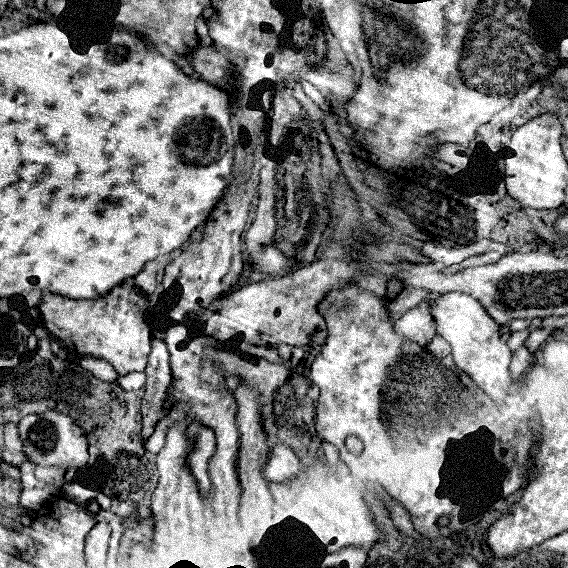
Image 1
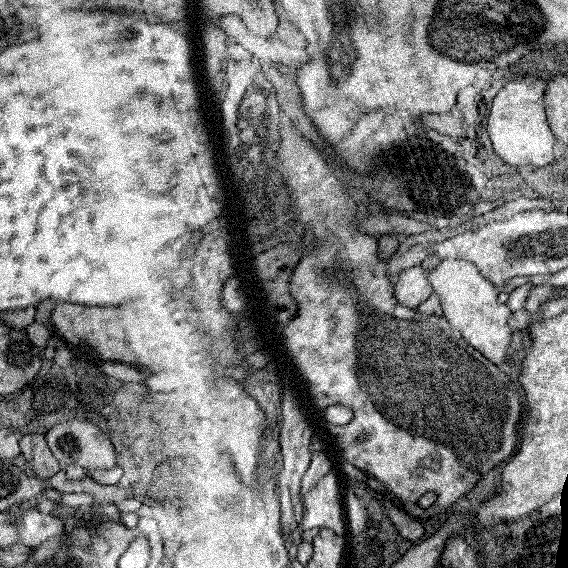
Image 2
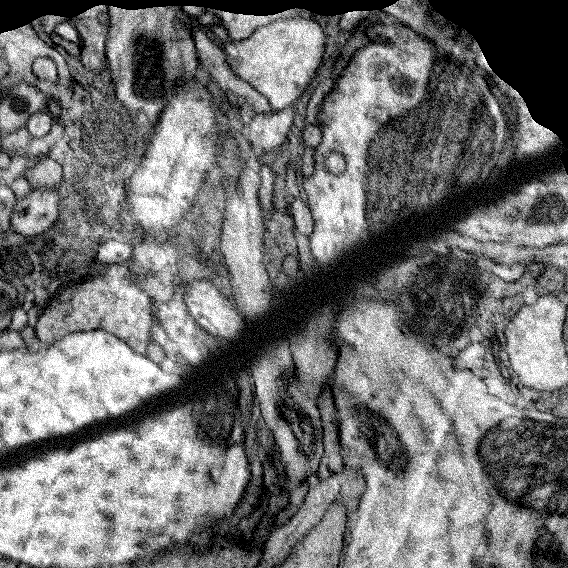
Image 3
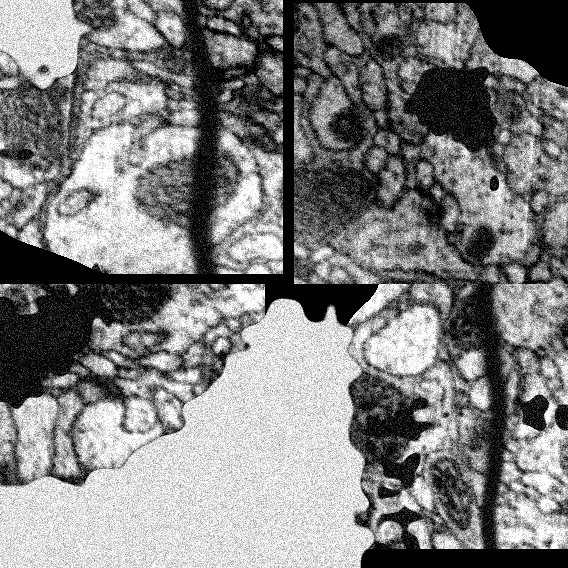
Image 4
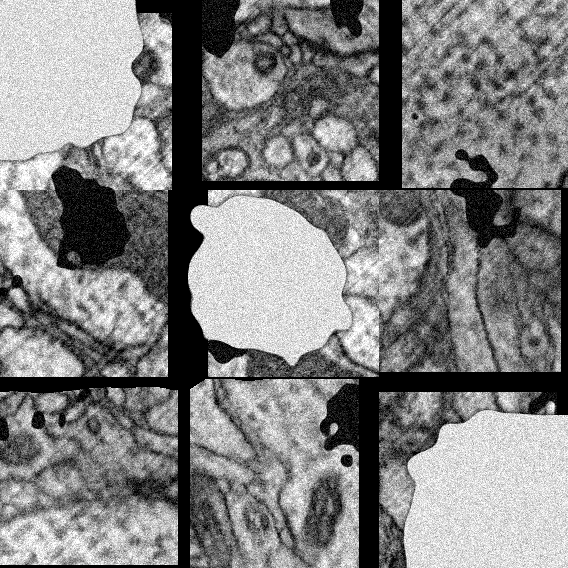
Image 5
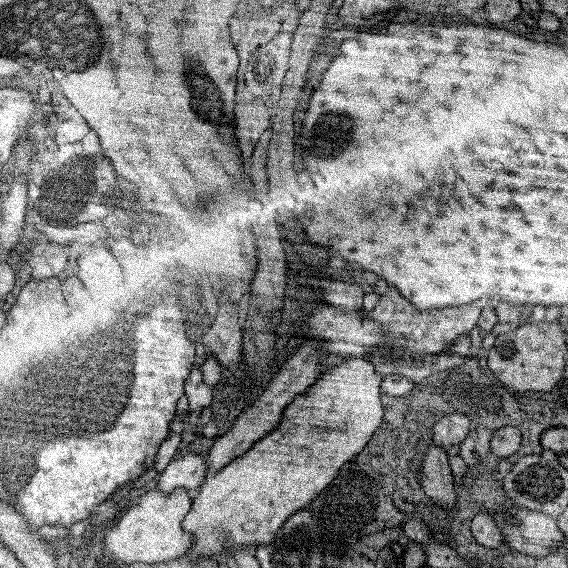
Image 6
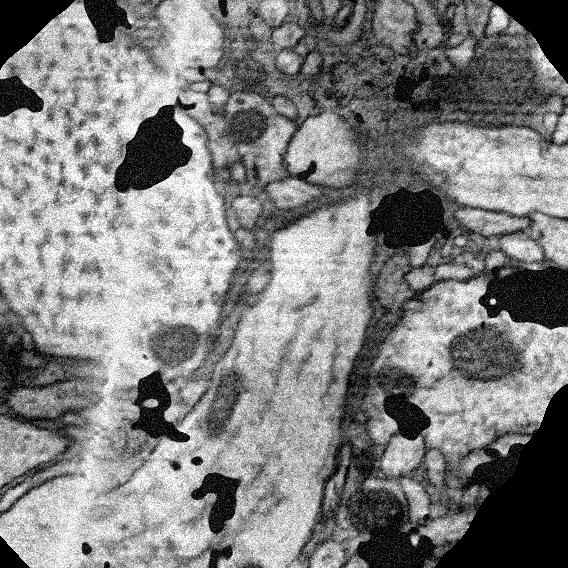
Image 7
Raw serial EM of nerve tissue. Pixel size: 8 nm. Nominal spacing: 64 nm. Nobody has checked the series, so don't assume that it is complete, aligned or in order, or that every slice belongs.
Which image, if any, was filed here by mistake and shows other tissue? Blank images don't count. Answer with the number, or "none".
4

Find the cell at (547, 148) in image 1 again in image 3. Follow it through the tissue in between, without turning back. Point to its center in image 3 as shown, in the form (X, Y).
(537, 350)

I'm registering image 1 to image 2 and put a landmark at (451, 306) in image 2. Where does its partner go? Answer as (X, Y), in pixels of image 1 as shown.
(459, 342)

